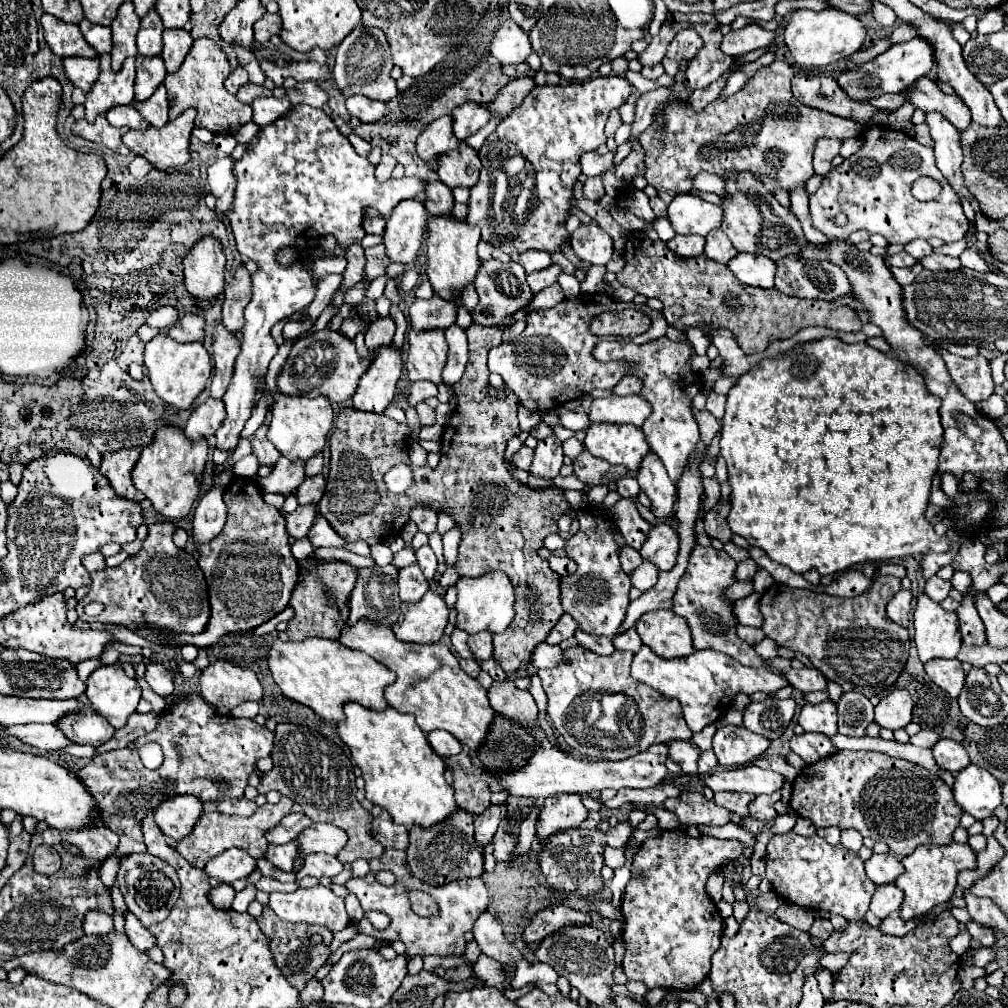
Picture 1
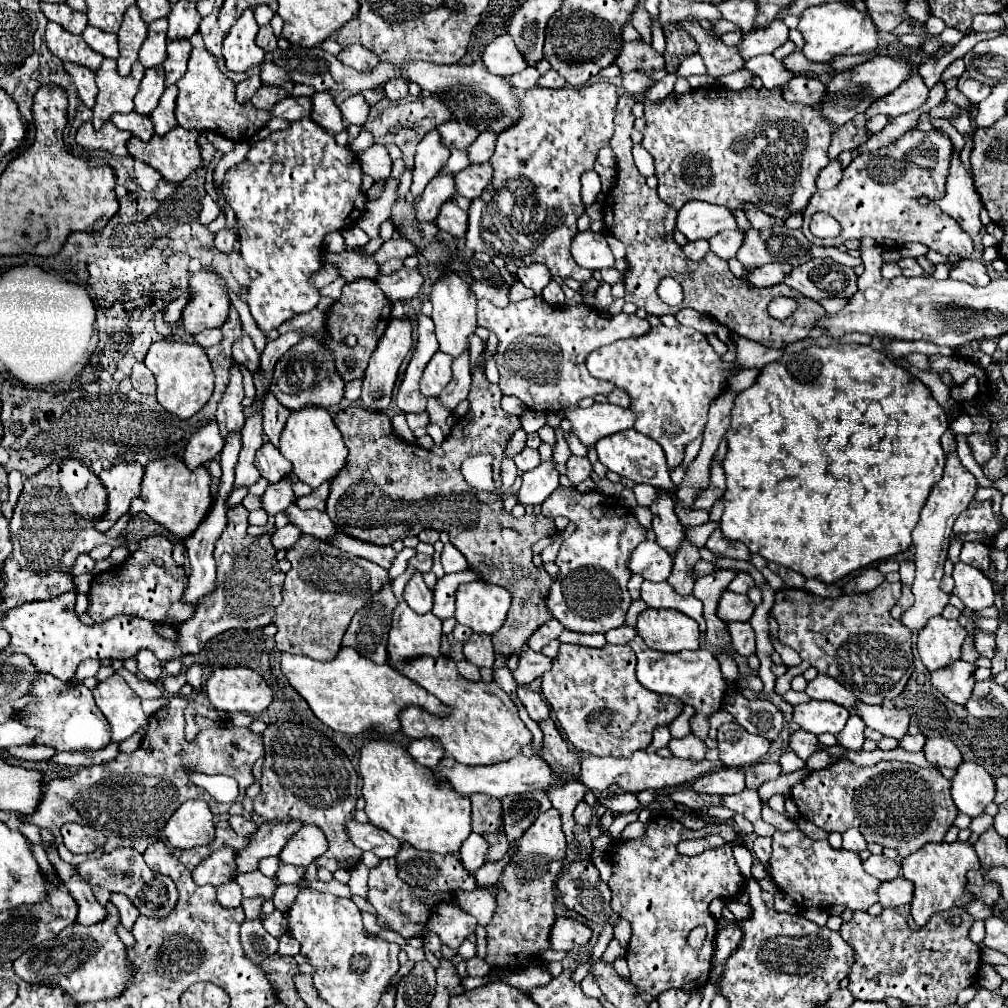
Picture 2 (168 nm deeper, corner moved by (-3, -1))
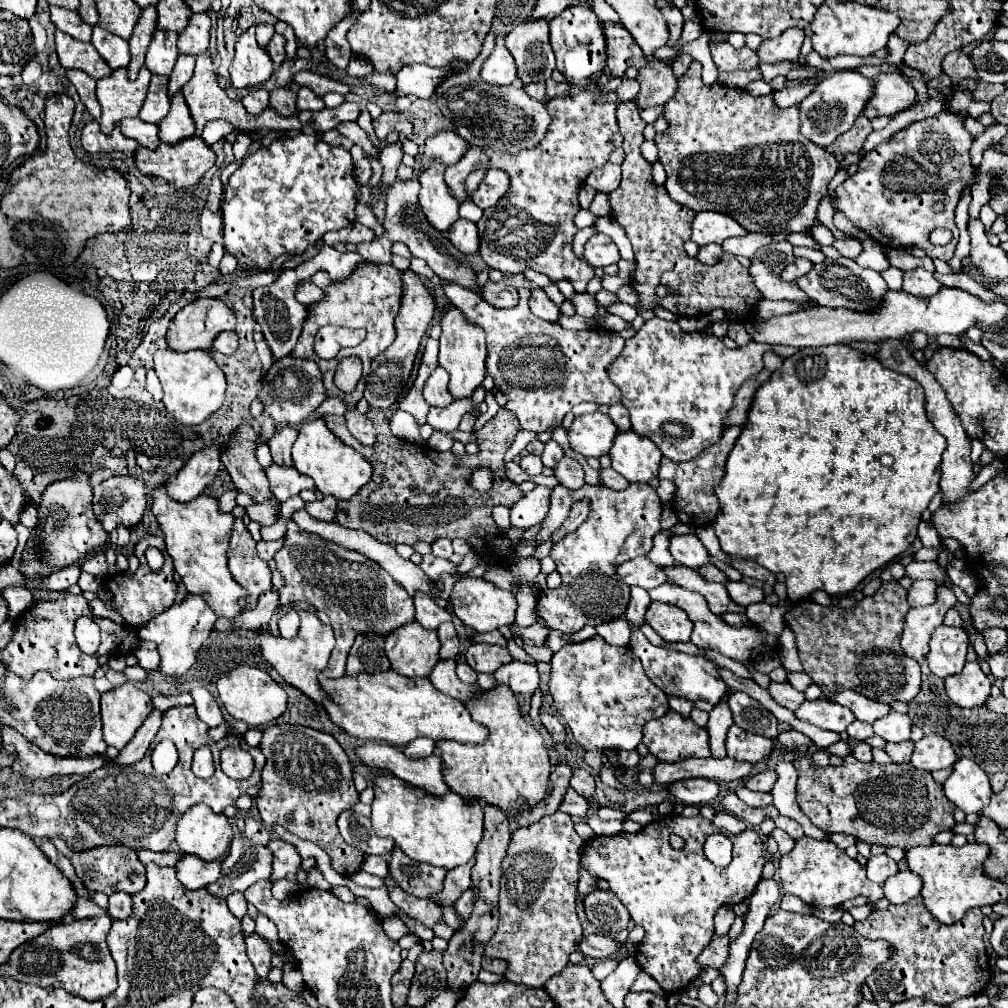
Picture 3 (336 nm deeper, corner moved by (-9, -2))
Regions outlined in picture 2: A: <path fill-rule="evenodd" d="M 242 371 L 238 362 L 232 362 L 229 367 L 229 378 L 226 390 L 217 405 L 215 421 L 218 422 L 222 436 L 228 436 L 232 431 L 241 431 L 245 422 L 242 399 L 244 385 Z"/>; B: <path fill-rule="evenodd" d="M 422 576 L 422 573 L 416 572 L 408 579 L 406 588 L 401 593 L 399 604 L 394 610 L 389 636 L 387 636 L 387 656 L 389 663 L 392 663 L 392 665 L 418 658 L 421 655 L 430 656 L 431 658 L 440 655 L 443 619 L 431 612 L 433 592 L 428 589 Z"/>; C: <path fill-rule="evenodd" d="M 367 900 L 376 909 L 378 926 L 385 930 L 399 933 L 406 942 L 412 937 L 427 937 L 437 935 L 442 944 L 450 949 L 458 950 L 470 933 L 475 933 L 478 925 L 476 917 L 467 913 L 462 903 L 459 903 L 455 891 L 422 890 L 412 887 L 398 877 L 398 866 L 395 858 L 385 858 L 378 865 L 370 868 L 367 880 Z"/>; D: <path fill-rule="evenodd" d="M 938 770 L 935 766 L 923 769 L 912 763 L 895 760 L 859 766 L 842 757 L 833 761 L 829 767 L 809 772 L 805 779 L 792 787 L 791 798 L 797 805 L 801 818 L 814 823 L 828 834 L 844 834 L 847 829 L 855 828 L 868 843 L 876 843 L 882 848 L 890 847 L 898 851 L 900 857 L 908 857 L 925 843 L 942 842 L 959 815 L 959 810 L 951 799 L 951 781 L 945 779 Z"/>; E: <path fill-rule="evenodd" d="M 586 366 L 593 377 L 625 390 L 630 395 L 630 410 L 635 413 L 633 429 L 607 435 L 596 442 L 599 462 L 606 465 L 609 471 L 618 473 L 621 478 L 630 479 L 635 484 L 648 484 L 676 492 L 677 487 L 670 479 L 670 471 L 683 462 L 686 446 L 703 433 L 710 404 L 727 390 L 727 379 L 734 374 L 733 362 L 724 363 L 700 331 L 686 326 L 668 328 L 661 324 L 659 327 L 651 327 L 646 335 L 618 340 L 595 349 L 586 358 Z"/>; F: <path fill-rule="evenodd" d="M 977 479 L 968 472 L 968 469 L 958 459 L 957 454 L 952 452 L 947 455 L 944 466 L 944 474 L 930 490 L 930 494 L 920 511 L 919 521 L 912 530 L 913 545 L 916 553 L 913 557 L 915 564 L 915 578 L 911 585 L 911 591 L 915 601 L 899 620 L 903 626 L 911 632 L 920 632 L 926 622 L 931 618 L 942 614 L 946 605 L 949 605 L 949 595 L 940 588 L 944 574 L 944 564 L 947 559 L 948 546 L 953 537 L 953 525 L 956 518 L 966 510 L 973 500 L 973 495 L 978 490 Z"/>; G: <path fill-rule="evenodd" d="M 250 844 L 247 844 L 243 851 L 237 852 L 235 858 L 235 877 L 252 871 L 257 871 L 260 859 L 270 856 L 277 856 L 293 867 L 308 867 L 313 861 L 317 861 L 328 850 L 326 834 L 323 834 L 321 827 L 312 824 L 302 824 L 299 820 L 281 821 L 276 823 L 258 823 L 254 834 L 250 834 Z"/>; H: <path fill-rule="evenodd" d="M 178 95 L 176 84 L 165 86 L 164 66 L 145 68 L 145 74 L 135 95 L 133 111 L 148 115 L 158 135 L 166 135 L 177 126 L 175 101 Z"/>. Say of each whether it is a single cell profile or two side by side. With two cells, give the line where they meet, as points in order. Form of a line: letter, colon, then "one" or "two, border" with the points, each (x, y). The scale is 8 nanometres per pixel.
A: one
B: two, border (401, 598), (416, 612), (430, 612)
C: one
D: one
E: two, border (633, 429), (649, 436), (658, 444), (663, 451), (666, 465), (670, 470)
F: one
G: two, border (303, 824), (285, 843), (277, 856)
H: two, border (165, 86), (158, 101), (149, 116)

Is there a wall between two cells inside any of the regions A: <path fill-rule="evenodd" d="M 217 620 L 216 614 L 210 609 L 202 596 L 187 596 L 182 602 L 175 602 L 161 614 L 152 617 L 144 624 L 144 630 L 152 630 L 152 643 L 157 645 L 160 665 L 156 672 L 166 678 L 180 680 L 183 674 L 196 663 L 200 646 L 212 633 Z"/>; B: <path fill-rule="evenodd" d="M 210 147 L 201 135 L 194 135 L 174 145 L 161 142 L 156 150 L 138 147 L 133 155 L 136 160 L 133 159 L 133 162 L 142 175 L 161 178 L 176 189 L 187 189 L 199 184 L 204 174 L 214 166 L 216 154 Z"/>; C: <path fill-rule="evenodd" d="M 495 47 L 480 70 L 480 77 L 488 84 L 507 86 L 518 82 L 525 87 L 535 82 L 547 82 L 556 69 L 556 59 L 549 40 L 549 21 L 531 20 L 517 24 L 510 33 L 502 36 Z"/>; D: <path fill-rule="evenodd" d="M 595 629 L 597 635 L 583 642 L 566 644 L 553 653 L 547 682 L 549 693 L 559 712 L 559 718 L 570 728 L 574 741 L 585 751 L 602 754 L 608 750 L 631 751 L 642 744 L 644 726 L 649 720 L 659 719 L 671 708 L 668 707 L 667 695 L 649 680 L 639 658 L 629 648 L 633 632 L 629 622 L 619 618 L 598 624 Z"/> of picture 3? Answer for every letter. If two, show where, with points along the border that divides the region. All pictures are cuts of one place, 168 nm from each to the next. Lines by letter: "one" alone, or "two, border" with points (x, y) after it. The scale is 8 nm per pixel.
A: one
B: one
C: two, border (502, 41), (515, 64), (518, 81)
D: two, border (596, 635), (599, 635), (612, 645), (628, 647)

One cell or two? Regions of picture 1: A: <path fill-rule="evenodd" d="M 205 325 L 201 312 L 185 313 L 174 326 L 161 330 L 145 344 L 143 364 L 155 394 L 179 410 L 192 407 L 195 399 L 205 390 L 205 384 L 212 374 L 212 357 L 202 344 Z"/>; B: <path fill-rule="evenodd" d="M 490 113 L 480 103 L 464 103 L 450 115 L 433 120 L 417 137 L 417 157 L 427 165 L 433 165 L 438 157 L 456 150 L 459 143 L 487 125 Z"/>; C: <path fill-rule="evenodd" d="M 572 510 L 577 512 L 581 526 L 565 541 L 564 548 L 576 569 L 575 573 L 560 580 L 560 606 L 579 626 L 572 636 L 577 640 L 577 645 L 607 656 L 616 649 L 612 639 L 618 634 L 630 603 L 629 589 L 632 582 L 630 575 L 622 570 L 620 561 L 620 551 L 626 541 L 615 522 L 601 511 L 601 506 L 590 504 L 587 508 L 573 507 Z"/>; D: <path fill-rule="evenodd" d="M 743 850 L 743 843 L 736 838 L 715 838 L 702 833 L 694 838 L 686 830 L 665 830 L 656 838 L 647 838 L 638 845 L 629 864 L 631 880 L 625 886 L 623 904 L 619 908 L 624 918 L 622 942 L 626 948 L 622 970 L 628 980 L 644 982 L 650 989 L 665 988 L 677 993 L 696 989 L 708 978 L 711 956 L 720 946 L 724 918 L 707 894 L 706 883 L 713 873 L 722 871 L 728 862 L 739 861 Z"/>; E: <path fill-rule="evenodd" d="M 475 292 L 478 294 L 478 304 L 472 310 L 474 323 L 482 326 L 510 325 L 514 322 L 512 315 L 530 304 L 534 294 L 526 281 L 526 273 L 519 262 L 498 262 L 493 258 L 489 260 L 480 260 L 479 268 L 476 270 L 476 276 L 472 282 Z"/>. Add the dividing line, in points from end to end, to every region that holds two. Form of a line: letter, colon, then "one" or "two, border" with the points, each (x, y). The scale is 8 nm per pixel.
A: two, border (165, 330), (170, 337), (178, 341), (188, 342), (196, 340), (201, 342)
B: two, border (450, 115), (451, 132), (459, 142)
C: two, border (579, 629), (586, 633), (602, 635), (611, 639)
D: one
E: one

